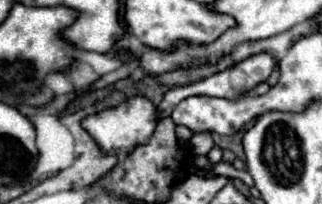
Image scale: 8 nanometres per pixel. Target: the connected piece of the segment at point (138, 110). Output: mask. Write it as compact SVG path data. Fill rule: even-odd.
M130 96L130 98L126 98L126 102L122 102L114 108L106 108L98 114L90 114L82 120L82 128L92 136L92 140L96 140L96 146L102 152L108 152L108 156L130 154L136 146L146 144L150 140L156 124L158 124L156 106L144 96Z

